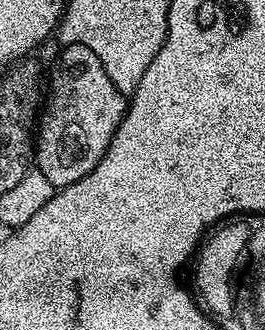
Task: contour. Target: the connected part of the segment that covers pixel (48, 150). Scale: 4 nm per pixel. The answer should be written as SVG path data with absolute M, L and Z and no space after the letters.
M65 44L59 49L60 57L56 60L56 69L52 72L52 81L46 84L46 99L38 116L38 131L34 136L34 164L58 190L78 182L78 178L86 178L98 166L98 162L106 154L114 134L124 117L126 107L125 93L110 82L110 74L102 70L102 62L90 50L81 44Z

